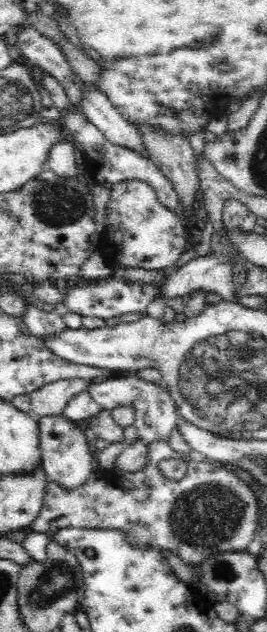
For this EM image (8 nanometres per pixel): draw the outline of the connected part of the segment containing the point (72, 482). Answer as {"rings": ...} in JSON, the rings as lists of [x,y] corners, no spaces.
{"rings":[[[62,415],[42,417],[38,419],[38,425],[40,460],[47,480],[66,491],[86,485],[92,476],[92,464],[88,442],[80,425]]]}

